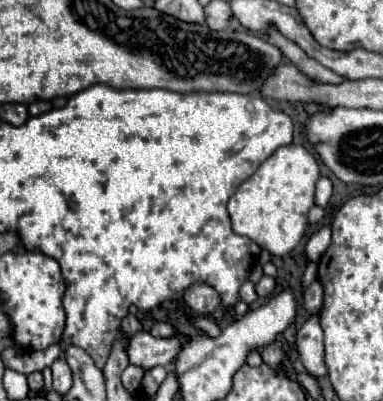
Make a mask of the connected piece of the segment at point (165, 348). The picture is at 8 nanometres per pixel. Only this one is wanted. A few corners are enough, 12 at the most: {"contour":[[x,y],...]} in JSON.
{"contour":[[137,331],[125,343],[129,363],[145,373],[167,367],[179,341]]}

